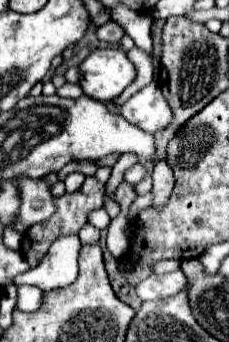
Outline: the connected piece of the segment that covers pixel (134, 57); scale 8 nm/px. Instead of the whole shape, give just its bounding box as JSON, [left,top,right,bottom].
[114,48,153,109]

